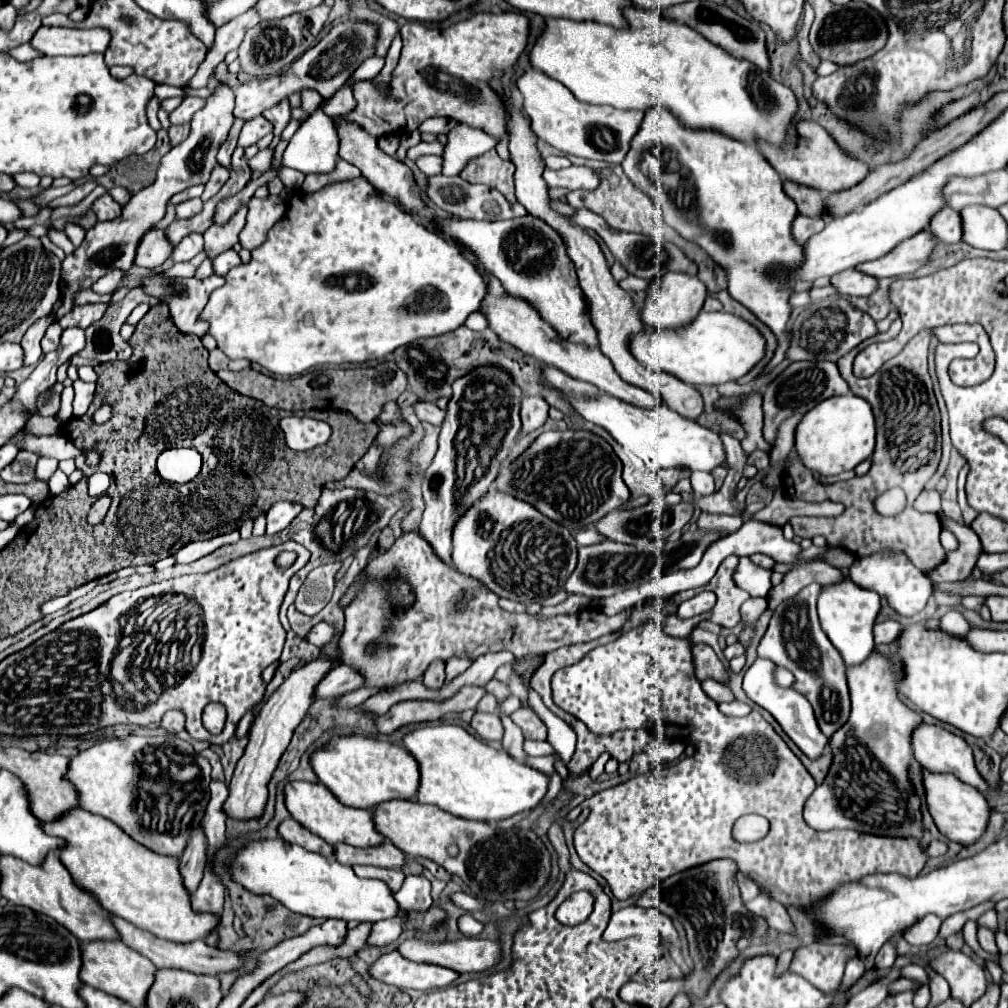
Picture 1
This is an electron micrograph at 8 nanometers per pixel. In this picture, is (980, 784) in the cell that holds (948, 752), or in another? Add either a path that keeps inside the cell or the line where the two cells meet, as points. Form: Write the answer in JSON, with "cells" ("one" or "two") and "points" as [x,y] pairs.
{"cells":"one","points":[[963,770]]}

